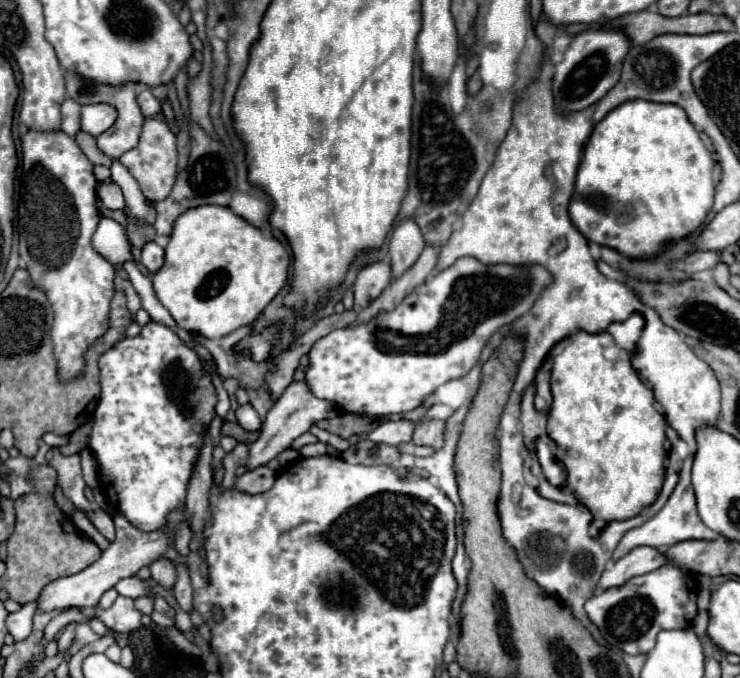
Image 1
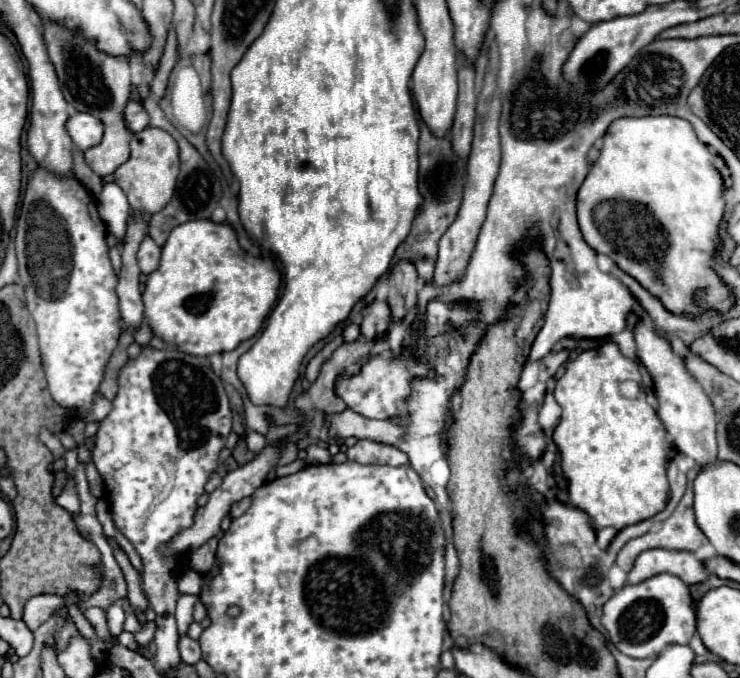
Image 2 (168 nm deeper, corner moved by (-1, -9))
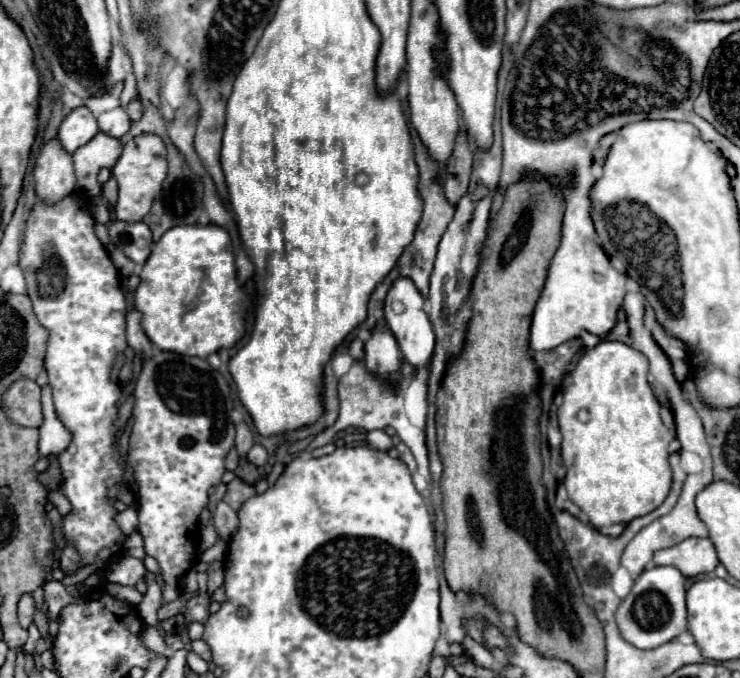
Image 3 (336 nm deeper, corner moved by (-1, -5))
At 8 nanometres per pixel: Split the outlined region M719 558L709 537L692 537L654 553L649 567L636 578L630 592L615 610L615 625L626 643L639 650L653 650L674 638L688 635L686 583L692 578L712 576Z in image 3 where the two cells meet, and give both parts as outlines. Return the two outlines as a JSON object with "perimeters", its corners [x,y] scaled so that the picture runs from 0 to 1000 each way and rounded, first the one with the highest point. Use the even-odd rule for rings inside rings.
{"perimeters":[[[[935,792],[884,816],[878,833],[911,835],[928,855],[962,850],[972,823],[958,792]]],[[[911,835],[873,836],[859,853],[851,873],[841,882],[835,900],[831,900],[831,922],[846,948],[864,959],[882,959],[911,941],[930,937],[927,894],[927,860],[931,855]]]]}

